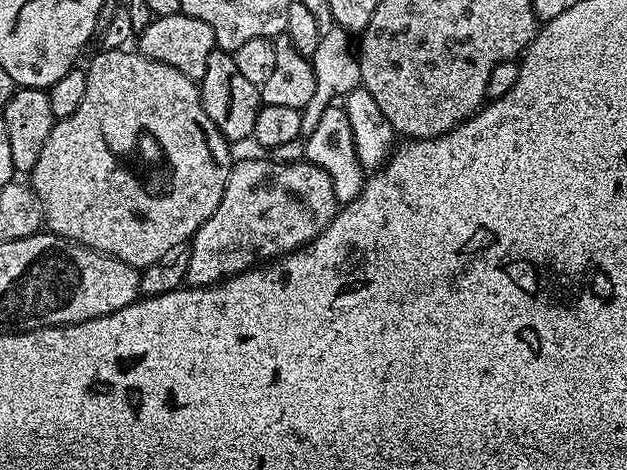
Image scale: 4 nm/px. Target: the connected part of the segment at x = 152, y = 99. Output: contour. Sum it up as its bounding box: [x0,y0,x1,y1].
[31,49,231,269]

